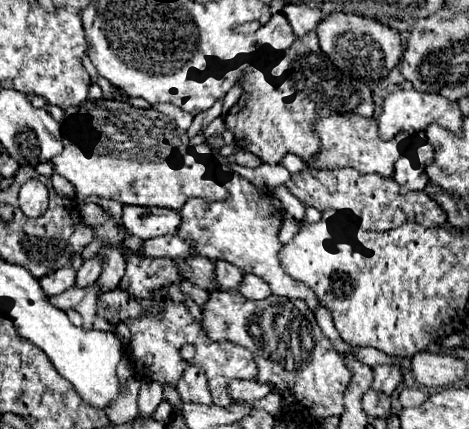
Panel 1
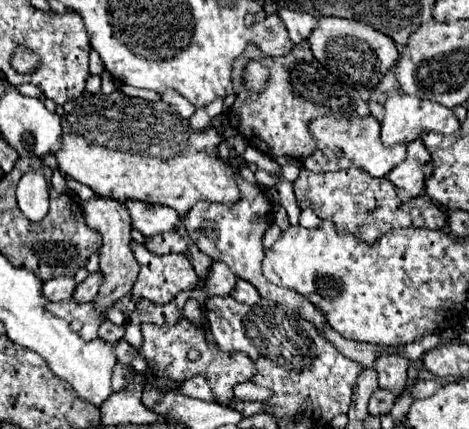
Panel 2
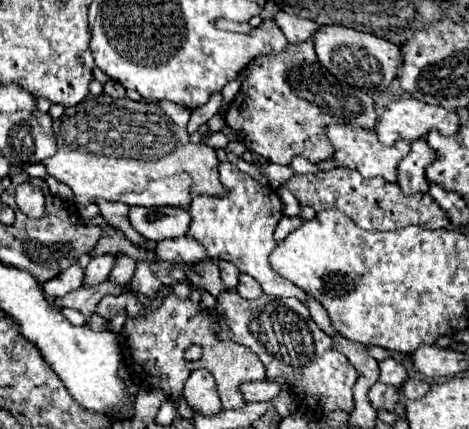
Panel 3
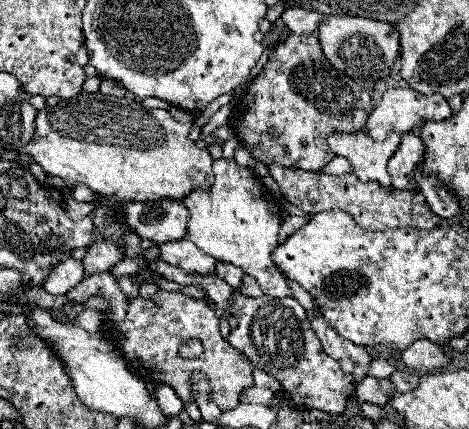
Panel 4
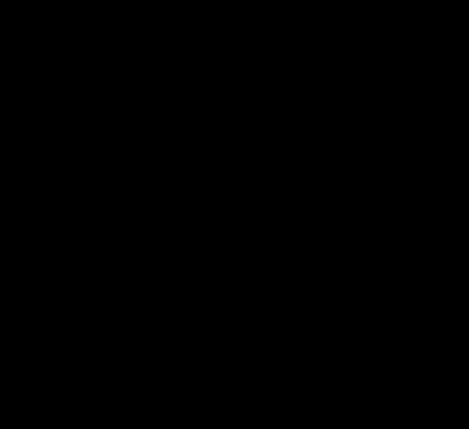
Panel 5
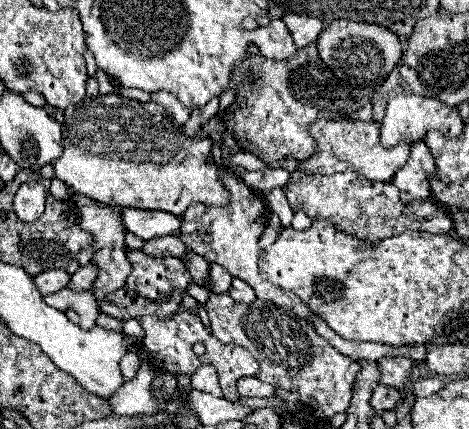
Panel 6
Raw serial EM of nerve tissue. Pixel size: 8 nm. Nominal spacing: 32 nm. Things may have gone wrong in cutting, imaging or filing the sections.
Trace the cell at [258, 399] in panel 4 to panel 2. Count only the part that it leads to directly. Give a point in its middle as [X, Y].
[248, 392]

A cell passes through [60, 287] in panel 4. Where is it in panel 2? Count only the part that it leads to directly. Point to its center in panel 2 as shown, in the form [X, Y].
[56, 289]

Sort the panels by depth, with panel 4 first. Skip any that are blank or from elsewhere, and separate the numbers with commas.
4, 3, 1, 6, 2

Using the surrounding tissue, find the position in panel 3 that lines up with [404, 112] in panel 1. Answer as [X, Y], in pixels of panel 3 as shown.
[405, 122]

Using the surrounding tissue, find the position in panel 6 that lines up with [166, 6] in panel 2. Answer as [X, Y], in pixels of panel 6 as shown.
[157, 0]

